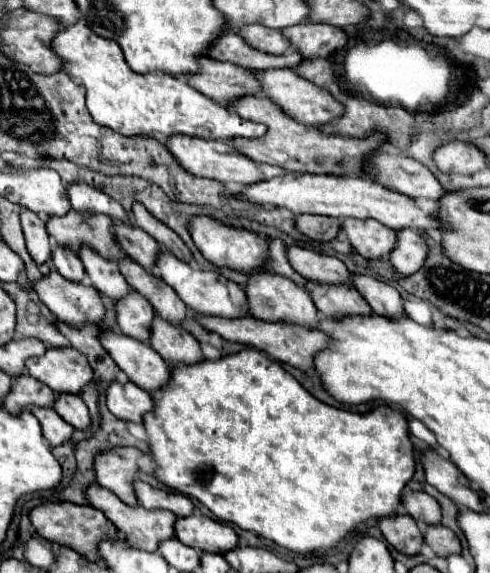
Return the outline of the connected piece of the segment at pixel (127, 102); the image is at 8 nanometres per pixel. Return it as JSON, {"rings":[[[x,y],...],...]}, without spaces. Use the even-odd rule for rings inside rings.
{"rings":[[[81,18],[75,26],[59,30],[53,40],[53,50],[65,60],[65,72],[83,80],[87,88],[87,108],[93,120],[123,136],[157,138],[165,142],[171,136],[199,136],[207,140],[233,138],[263,138],[267,126],[241,118],[237,112],[203,96],[191,88],[183,78],[163,74],[135,74],[119,50],[119,44],[99,38]]]}

